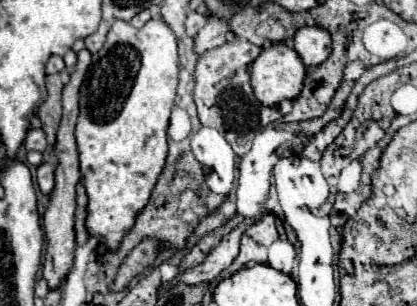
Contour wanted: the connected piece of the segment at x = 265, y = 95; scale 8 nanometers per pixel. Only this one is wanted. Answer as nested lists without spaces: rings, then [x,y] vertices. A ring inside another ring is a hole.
[[[272,44],[260,52],[260,56],[252,64],[252,88],[254,96],[260,100],[260,104],[276,108],[284,100],[294,100],[300,96],[304,88],[304,76],[306,68],[300,64],[300,56],[286,44]]]

